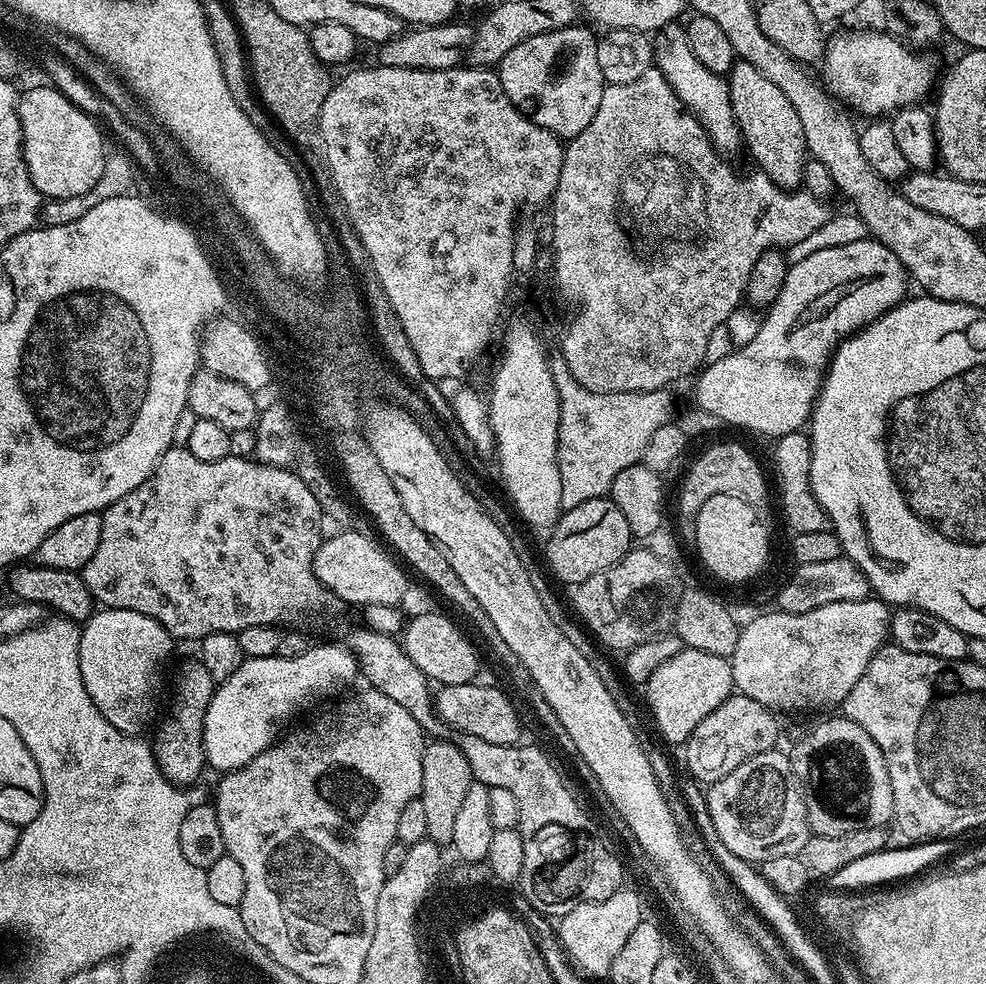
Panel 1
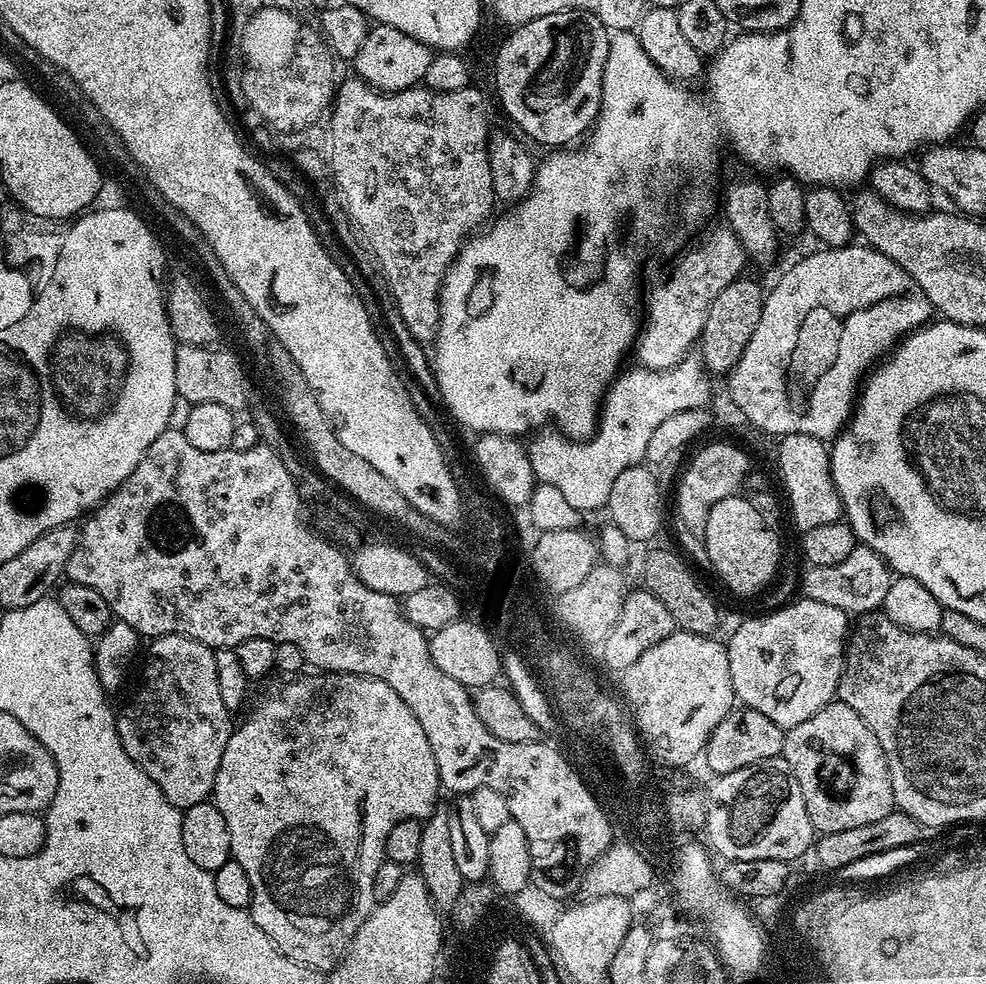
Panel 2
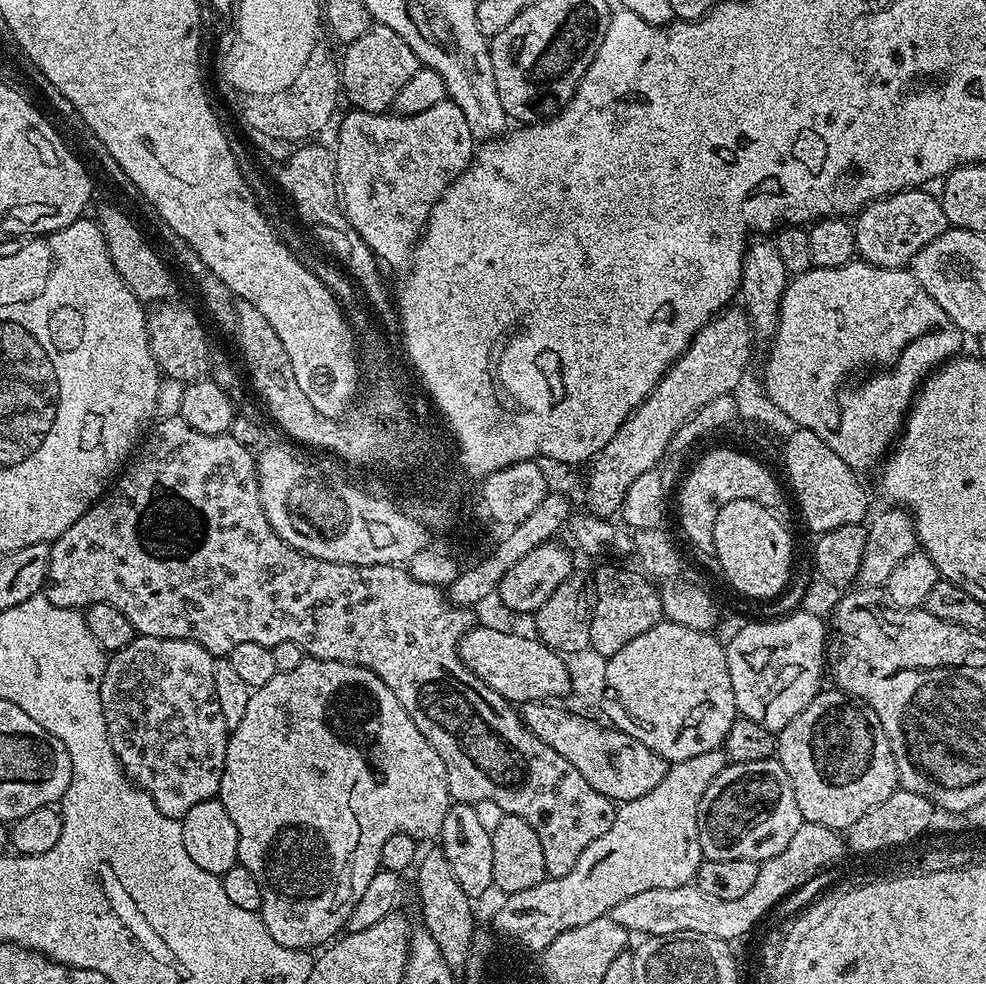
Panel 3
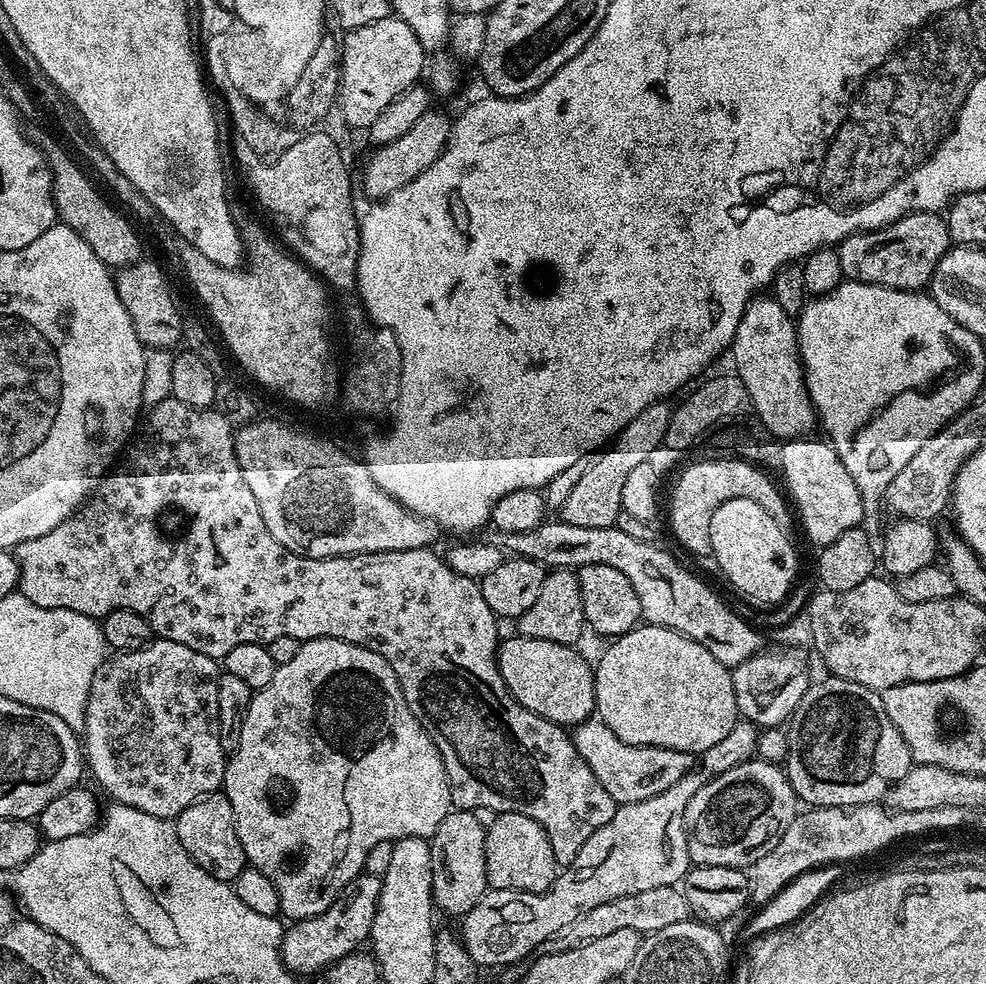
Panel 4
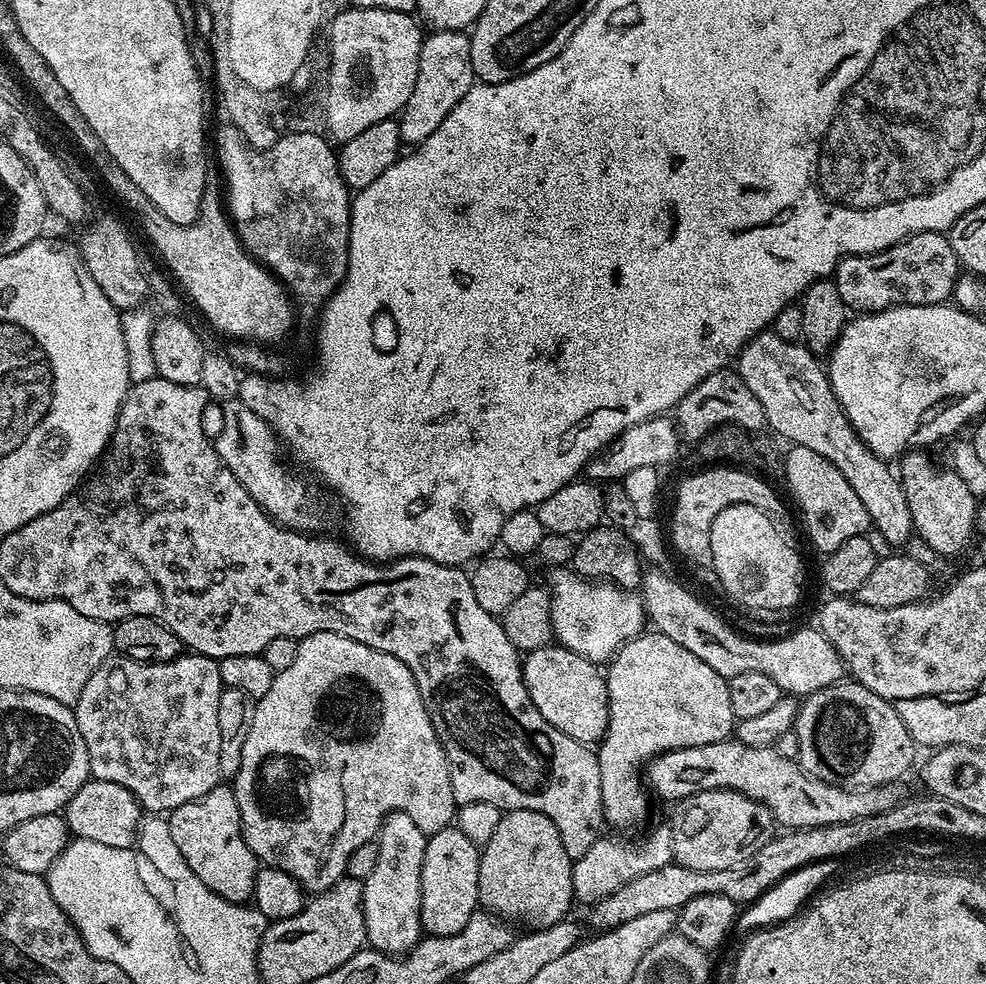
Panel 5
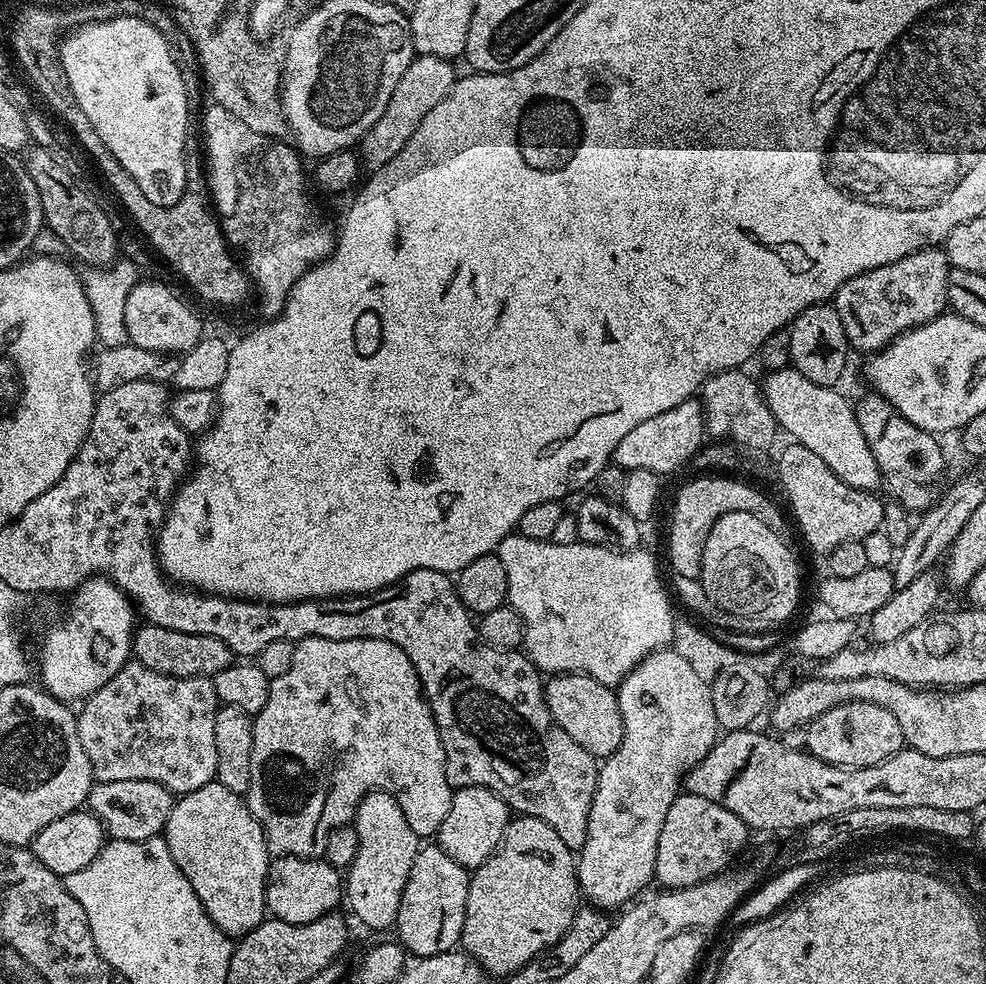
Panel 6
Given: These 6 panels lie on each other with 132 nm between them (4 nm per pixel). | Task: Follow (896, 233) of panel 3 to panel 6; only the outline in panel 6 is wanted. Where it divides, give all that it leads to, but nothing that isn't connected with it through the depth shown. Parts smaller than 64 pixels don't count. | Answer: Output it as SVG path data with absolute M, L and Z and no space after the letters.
M943 247L923 248L914 254L906 254L906 258L898 258L898 262L890 262L886 266L878 266L874 270L866 270L854 278L850 278L837 291L834 307L838 310L838 318L842 318L842 330L846 330L846 338L853 349L863 354L871 354L883 350L891 340L904 335L919 324L937 320L945 315L948 308L948 274L950 265L948 255Z

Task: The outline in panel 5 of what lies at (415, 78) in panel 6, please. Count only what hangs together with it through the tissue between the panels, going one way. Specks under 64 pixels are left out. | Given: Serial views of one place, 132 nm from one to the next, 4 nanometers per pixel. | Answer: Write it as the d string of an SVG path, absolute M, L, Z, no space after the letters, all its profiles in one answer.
M436 30L433 36L425 35L420 45L420 61L418 62L418 78L414 82L414 94L406 102L403 112L399 113L400 138L405 145L422 144L438 126L442 126L442 118L458 106L461 98L472 89L474 77L470 62L469 33L461 30L449 32Z

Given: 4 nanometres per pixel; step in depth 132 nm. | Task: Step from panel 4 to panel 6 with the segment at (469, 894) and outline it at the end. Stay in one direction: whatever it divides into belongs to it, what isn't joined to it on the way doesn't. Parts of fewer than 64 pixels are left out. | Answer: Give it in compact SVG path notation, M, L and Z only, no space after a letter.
M428 842L421 847L402 890L402 902L394 925L395 939L405 953L412 955L413 952L413 957L423 958L451 952L459 945L469 879L469 869L454 862L450 854L442 851L439 843Z

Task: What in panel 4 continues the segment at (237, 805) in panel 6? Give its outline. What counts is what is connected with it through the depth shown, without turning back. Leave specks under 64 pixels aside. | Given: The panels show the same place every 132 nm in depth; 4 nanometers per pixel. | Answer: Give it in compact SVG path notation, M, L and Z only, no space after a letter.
M213 794L194 802L182 814L175 817L176 833L182 846L206 870L219 880L235 881L236 876L246 867L242 842L238 842L238 830L234 826L234 810L223 794Z

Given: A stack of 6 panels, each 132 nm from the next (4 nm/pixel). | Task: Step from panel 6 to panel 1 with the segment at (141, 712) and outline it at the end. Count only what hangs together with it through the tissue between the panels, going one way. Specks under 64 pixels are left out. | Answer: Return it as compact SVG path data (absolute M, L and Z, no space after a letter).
M199 659L188 660L176 672L176 685L172 688L172 705L164 721L156 728L156 737L151 737L152 753L156 765L166 774L170 783L177 786L192 786L203 772L206 772L204 758L204 719L210 700L218 687L210 678L210 670Z

